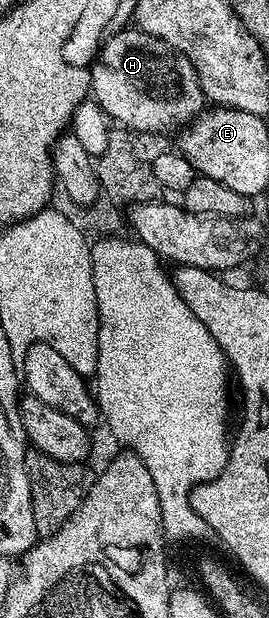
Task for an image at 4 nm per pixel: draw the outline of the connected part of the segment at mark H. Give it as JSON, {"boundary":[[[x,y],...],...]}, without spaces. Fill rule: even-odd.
{"boundary":[[[137,26],[113,33],[101,45],[90,69],[90,90],[111,121],[139,134],[173,133],[197,120],[208,104],[189,58]]]}

